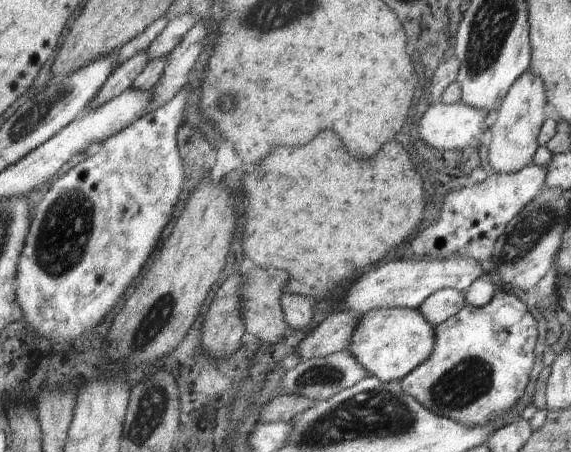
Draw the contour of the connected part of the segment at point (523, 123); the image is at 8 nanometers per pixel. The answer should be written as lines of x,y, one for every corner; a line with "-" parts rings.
529,69
518,77
508,89
497,107
496,120
489,127
491,140
487,146
487,161
496,173
512,173
532,163
537,148
537,135
542,122
544,106
547,104
542,80

